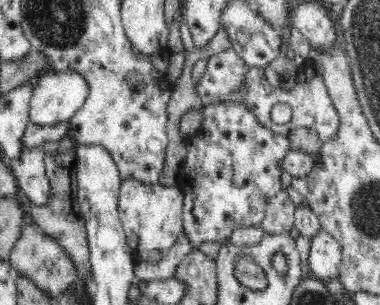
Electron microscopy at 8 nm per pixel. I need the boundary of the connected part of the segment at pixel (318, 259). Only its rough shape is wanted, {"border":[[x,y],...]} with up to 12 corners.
{"border":[[329,232],[311,238],[308,265],[315,278],[339,276],[342,249]]}

